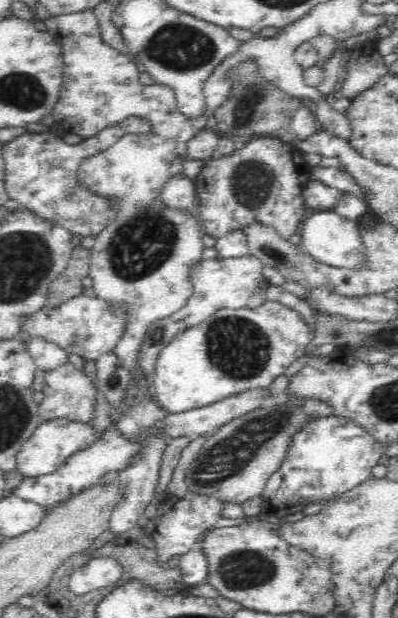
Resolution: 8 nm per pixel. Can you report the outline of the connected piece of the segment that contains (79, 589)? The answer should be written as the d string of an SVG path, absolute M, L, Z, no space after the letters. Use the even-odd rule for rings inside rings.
M96 557L69 575L69 588L76 596L86 595L104 587L114 589L121 584L122 565L113 557Z

